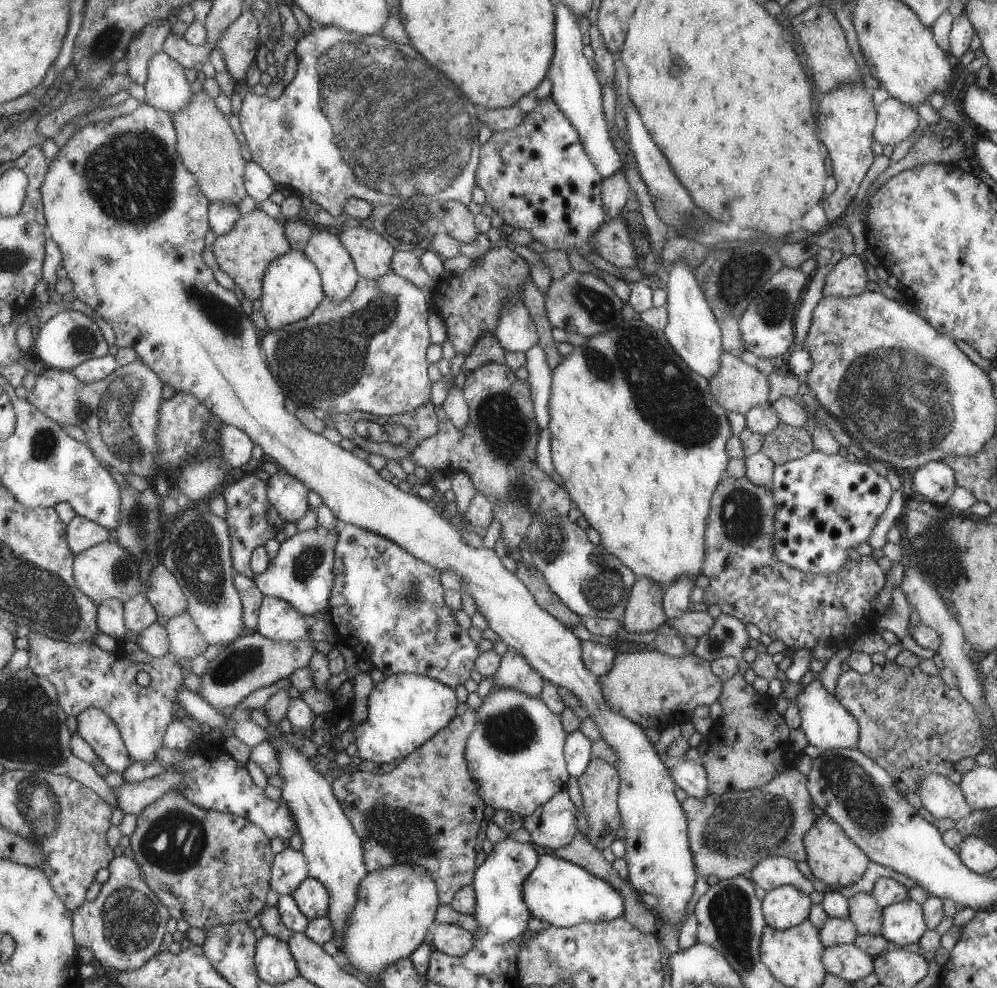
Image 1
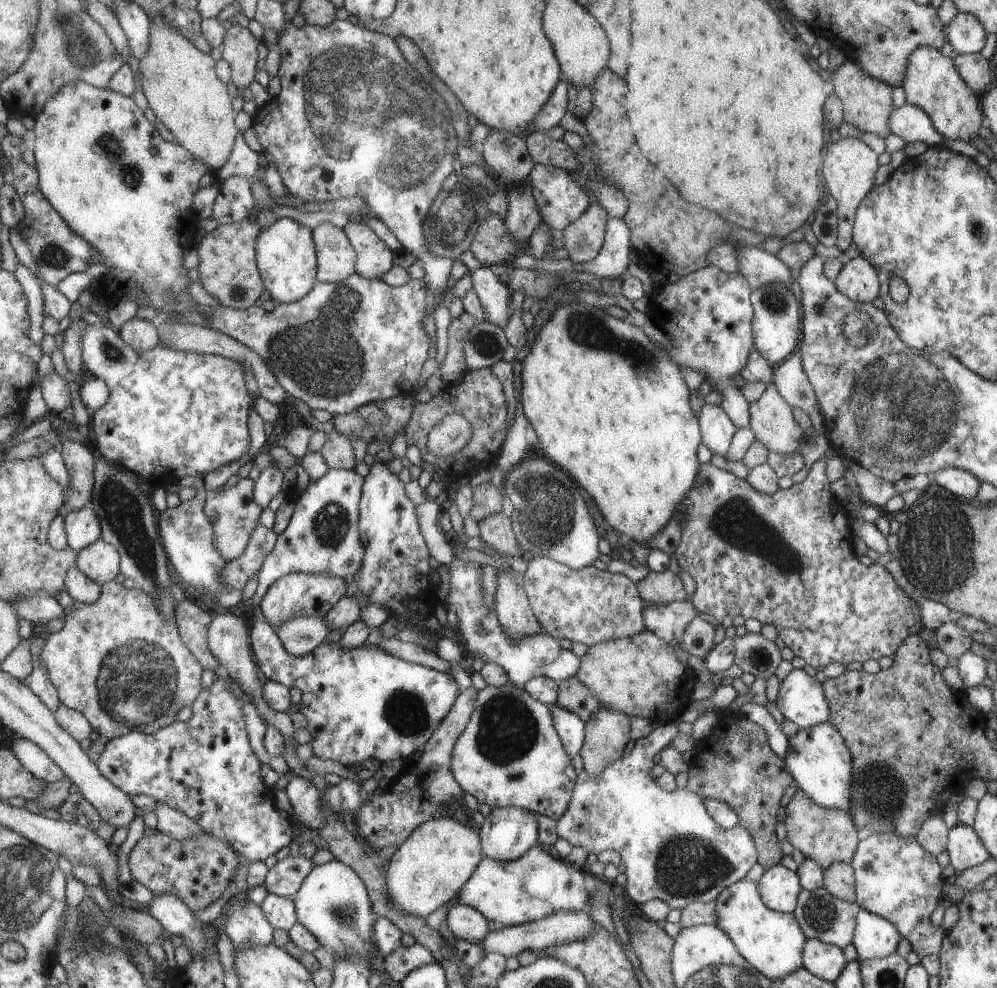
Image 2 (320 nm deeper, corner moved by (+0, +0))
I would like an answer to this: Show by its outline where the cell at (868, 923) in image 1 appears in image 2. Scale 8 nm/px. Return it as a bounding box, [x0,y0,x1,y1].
[822,861,854,903]

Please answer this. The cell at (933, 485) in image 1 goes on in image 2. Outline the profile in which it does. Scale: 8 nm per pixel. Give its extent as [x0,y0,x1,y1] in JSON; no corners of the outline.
[935,467,981,500]

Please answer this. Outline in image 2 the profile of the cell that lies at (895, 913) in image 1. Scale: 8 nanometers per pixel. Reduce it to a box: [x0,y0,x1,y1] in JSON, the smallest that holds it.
[850,909,901,960]

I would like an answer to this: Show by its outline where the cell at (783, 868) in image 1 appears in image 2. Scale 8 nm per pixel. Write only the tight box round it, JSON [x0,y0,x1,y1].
[556,722,757,910]

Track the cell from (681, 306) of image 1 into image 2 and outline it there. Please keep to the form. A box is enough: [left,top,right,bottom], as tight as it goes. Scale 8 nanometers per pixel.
[699,404,738,459]

